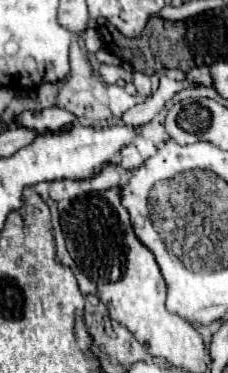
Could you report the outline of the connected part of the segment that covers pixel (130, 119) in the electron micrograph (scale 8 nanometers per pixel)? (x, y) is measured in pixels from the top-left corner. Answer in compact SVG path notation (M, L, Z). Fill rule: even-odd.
M153 94L147 102L137 104L131 110L127 110L121 120L129 126L141 126L141 124L151 122L151 118L155 118L163 106L165 106L165 100L161 98L161 94Z

